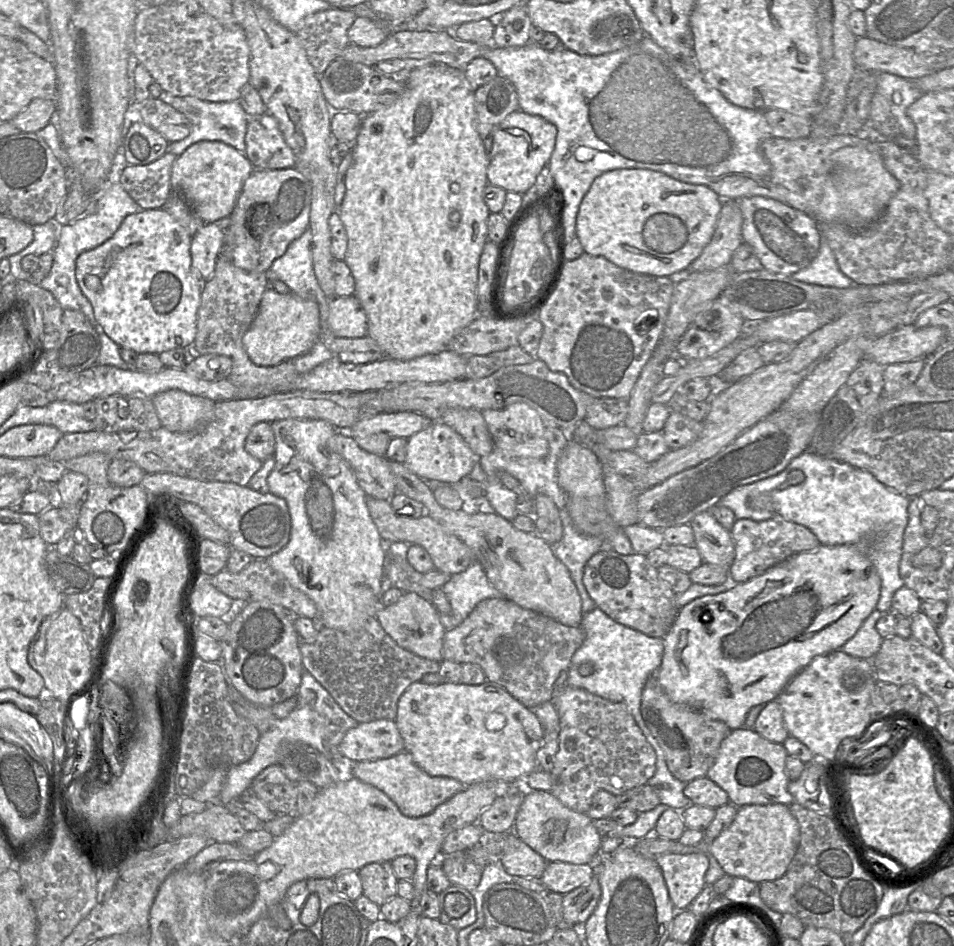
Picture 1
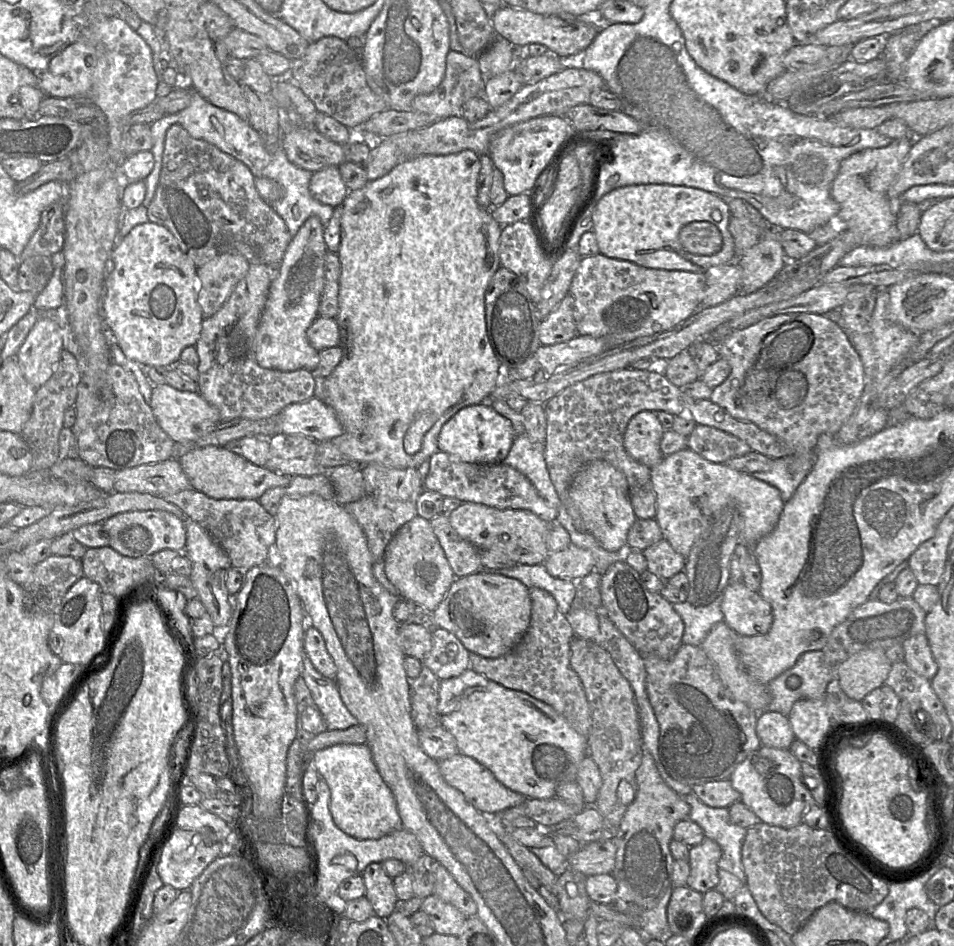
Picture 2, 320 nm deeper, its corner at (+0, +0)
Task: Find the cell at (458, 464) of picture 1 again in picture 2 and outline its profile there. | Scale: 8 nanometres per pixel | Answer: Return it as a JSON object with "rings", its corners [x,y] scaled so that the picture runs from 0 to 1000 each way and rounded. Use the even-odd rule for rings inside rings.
{"rings":[[[515,426],[493,428],[482,432],[462,452],[459,475],[496,490],[521,490],[531,483],[541,461],[537,447],[521,437]]]}

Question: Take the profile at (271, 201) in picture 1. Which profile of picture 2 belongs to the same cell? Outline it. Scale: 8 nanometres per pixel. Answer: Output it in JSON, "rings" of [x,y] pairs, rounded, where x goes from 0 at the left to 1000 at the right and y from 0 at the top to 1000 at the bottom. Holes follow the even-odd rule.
{"rings":[[[345,175],[329,182],[324,202],[329,210],[349,220],[358,217],[366,203],[353,175]]]}

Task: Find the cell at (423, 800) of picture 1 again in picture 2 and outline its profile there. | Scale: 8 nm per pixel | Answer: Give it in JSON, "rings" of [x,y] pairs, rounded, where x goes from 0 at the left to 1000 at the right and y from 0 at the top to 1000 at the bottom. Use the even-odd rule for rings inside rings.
{"rings":[[[478,797],[459,804],[459,810],[466,826],[481,835],[492,849],[512,865],[530,855],[543,852],[551,845],[547,839],[539,837],[525,829],[513,813],[492,799]]]}

